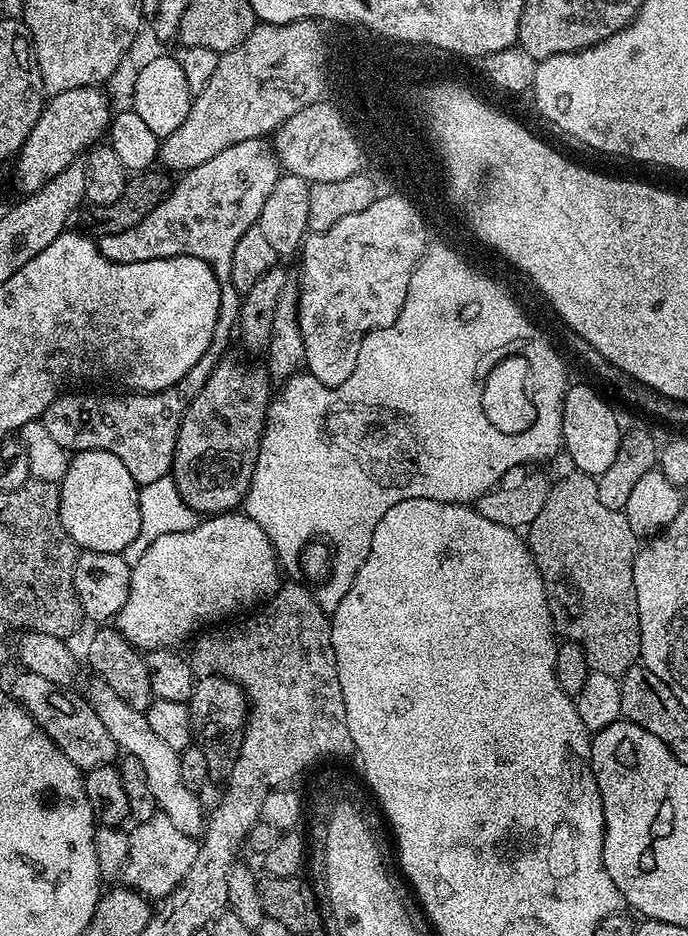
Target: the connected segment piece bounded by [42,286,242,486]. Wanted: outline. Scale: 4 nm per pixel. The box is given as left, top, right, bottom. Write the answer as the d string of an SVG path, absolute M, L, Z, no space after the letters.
M224 286L220 289L220 320L216 324L215 350L210 350L194 362L194 370L186 374L174 386L161 392L125 391L125 396L87 396L84 392L68 392L57 396L55 402L42 417L46 430L68 449L69 453L86 450L106 450L122 462L138 486L158 482L172 470L172 459L176 449L176 439L184 411L188 404L206 386L206 380L216 369L221 354L229 351L228 343L234 340L240 322L240 302L242 294L237 288Z

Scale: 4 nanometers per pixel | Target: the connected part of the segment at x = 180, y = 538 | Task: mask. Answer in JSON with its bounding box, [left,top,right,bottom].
[114,510,282,650]

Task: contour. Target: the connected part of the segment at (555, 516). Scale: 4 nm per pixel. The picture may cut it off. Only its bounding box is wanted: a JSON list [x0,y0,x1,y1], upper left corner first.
[526,470,640,678]

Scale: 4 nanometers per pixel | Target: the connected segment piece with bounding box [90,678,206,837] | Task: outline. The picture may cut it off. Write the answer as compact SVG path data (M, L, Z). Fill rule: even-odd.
M96 678L93 681L90 699L94 710L98 718L102 718L106 730L110 730L110 738L114 738L117 749L142 762L157 809L170 818L178 826L178 830L182 830L182 834L199 837L206 827L206 808L204 812L203 806L200 805L201 797L186 790L186 782L182 782L182 774L178 771L179 752L170 750L166 742L161 742L154 735L154 729L151 728L150 722L146 722L143 712L134 710L134 706L126 706L126 702L122 702L122 698L118 698L118 694L114 694L114 690L110 690L110 686L106 686L103 680Z

